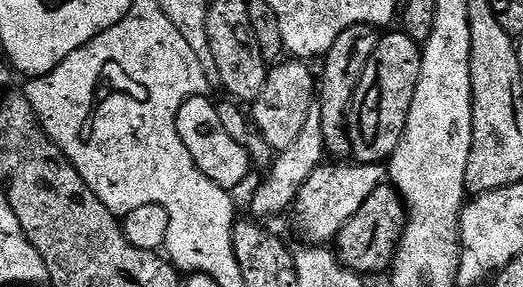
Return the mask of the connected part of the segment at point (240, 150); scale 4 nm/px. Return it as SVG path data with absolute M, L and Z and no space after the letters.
M204 95L188 97L186 103L182 104L177 115L178 134L186 145L186 150L193 156L194 163L214 184L229 191L236 191L247 179L248 169L253 168L252 159L248 156L245 142L234 139L226 132L226 127L222 127L216 105L208 102L206 98Z

